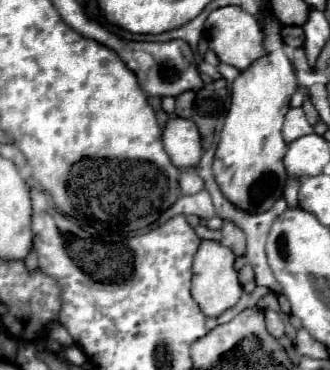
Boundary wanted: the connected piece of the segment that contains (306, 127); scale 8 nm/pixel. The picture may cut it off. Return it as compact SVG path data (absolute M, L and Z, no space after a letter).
M289 109L285 115L285 125L283 125L283 139L285 143L291 143L303 135L313 133L313 127L305 119L303 109Z

